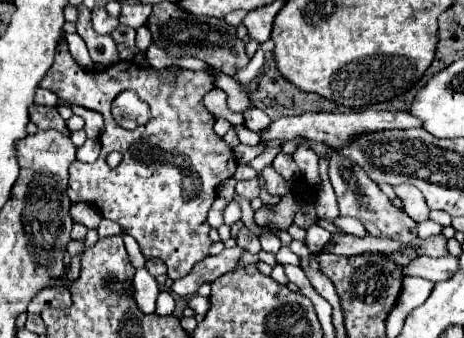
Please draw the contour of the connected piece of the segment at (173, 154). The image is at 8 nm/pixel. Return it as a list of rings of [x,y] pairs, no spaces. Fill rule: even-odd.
[[[61,38],[61,44],[57,46],[57,60],[53,62],[53,68],[45,74],[41,80],[41,88],[49,88],[57,92],[57,96],[69,104],[77,104],[89,110],[97,110],[105,118],[105,132],[101,134],[101,154],[97,162],[85,164],[75,160],[69,166],[69,198],[75,202],[89,202],[95,204],[101,210],[101,216],[119,222],[127,234],[131,234],[139,246],[145,258],[161,258],[167,264],[167,276],[171,280],[177,280],[189,270],[209,256],[209,222],[207,222],[207,212],[211,204],[215,202],[217,186],[235,174],[237,162],[233,150],[225,144],[223,138],[219,138],[213,132],[213,114],[205,110],[201,104],[201,98],[205,92],[213,88],[213,80],[209,72],[199,70],[183,70],[181,80],[169,72],[163,70],[153,70],[153,68],[143,68],[137,66],[135,62],[117,62],[111,64],[103,70],[83,70],[71,56],[67,42]],[[123,90],[135,90],[139,98],[143,98],[149,108],[151,108],[151,120],[145,126],[137,126],[135,130],[125,130],[119,124],[115,124],[111,116],[111,102],[115,96]],[[107,150],[119,150],[123,154],[123,162],[117,168],[107,168]]]

